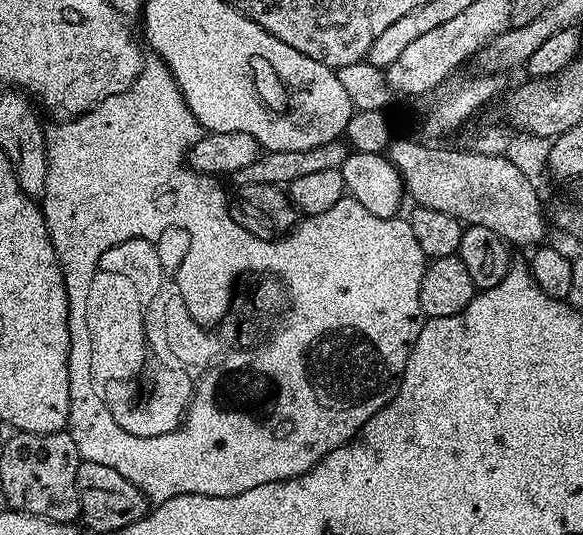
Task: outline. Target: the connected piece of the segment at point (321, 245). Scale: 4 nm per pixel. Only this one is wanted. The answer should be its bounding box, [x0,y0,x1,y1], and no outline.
[41,58,429,502]

